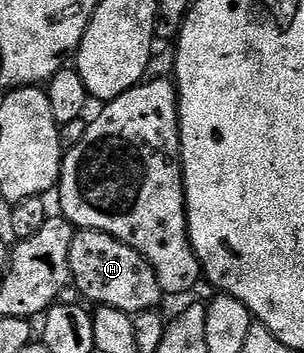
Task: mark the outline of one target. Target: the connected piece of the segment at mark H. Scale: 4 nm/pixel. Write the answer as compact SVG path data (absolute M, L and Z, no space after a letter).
M76 230L70 244L70 272L81 296L96 306L113 306L135 316L161 305L160 281L151 264L134 248L101 230Z

